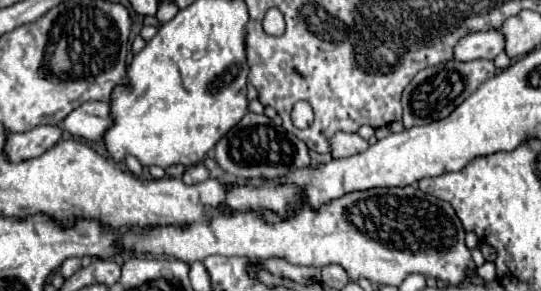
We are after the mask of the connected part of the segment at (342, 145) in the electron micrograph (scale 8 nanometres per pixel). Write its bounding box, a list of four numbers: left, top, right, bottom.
[331,132,369,158]

